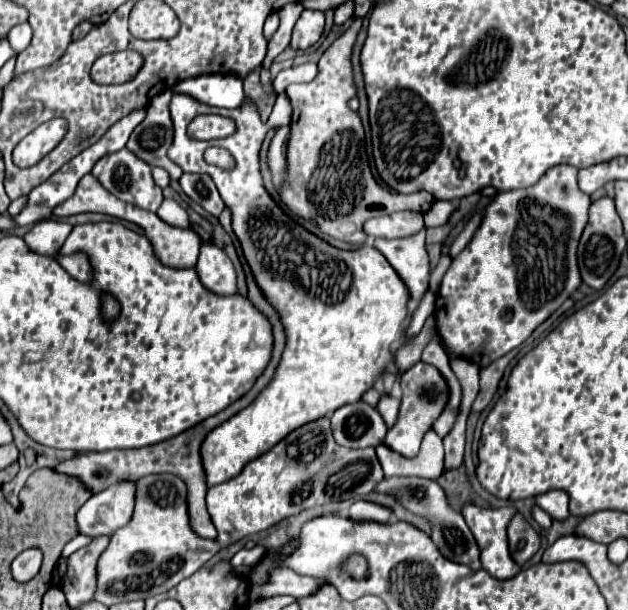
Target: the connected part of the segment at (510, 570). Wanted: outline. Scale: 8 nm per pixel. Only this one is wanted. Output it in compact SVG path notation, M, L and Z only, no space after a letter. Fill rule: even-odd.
M471 504L463 508L463 518L471 528L481 552L483 570L499 580L513 578L521 570L509 556L505 540L505 530L513 514L515 508L491 510L491 508L477 508Z

